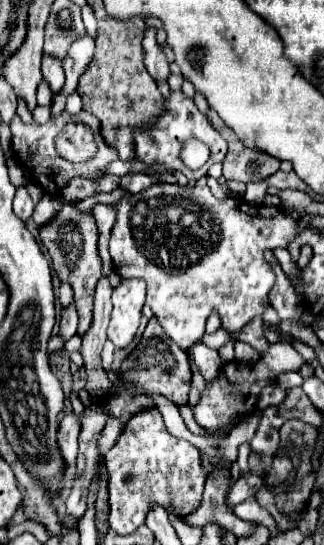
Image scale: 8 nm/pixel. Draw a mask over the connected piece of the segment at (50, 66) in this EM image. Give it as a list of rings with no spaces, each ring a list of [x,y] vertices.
[[[44,55],[44,59],[42,59],[42,73],[44,73],[44,79],[48,81],[48,85],[50,85],[50,89],[56,93],[56,89],[62,89],[62,85],[64,85],[64,71],[60,61],[56,61],[56,59],[48,59],[46,55]]]

